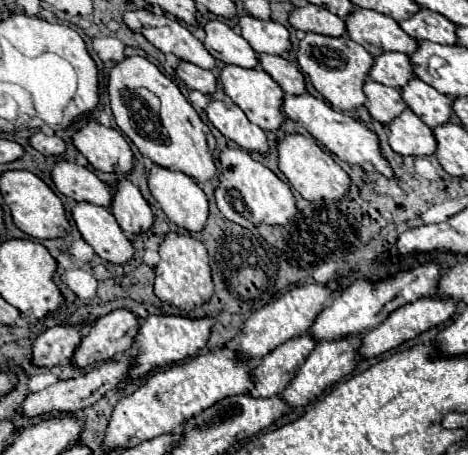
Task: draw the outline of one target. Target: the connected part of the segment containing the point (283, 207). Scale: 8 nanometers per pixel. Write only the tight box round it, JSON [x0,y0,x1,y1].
[215,147,295,227]

